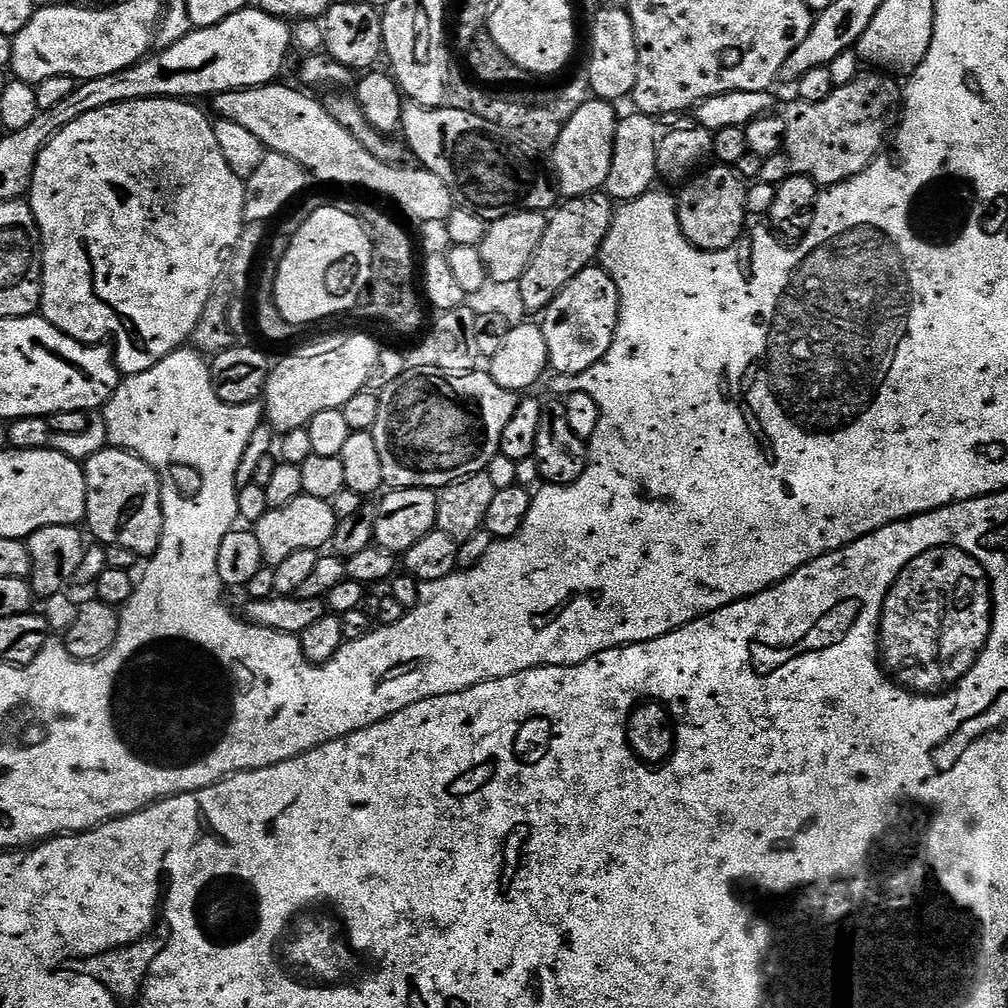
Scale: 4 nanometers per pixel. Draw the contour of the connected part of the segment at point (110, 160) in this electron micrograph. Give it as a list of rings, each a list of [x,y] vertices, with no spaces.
[[[149,98],[147,100],[131,100],[125,104],[111,104],[102,110],[90,110],[90,114],[82,114],[82,118],[78,118],[74,122],[67,124],[64,128],[60,128],[58,134],[54,134],[50,138],[48,145],[36,155],[36,163],[32,166],[32,178],[26,193],[26,203],[32,208],[32,213],[36,219],[38,243],[42,249],[42,278],[40,279],[39,311],[42,313],[44,319],[49,320],[55,328],[62,330],[67,336],[77,340],[79,344],[100,346],[107,342],[111,347],[116,367],[120,369],[124,376],[142,374],[142,370],[150,370],[150,366],[162,362],[162,358],[166,358],[171,352],[175,352],[189,343],[189,336],[197,326],[203,310],[206,309],[207,300],[210,299],[213,288],[216,287],[217,281],[220,280],[222,273],[225,271],[226,257],[233,251],[236,244],[239,242],[240,235],[243,234],[246,225],[244,219],[245,181],[238,174],[234,174],[234,170],[230,170],[226,158],[222,158],[222,152],[218,146],[216,129],[213,121],[211,119],[208,121],[207,118],[204,117],[203,110],[195,108],[192,104],[195,103],[185,102],[180,98]]]

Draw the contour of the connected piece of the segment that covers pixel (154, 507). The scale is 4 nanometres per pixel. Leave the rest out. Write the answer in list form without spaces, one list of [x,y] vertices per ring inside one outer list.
[[[104,446],[82,464],[86,478],[87,531],[104,546],[122,546],[138,558],[151,558],[162,542],[164,511],[160,497],[160,476],[142,458],[121,448]]]

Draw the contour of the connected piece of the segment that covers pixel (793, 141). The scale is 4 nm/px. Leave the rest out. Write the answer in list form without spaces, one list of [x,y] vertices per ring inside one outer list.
[[[864,70],[859,76],[854,77],[846,86],[833,87],[832,93],[822,102],[795,102],[788,108],[788,113],[783,113],[784,121],[784,147],[783,155],[788,158],[789,169],[795,175],[809,176],[817,185],[831,186],[840,184],[856,176],[863,168],[867,168],[876,159],[881,151],[880,143],[884,140],[884,131],[888,128],[888,115],[893,112],[898,104],[898,84],[891,75],[880,70]]]

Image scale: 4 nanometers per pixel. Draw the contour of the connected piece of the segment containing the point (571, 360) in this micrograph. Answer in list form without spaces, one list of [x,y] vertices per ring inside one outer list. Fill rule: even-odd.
[[[600,266],[583,268],[550,302],[539,321],[542,334],[546,334],[548,362],[553,373],[561,376],[577,376],[582,370],[590,370],[610,350],[616,327],[620,321],[618,286]]]

